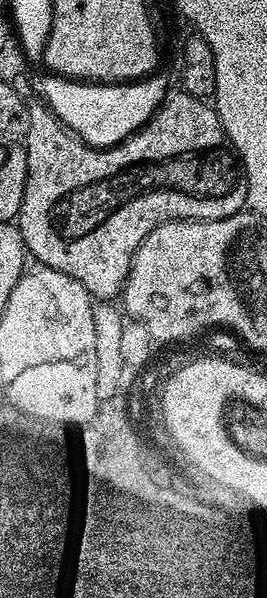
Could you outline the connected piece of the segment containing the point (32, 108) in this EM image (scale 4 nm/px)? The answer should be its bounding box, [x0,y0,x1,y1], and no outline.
[18,93,248,301]

